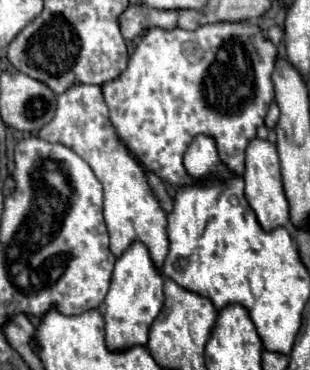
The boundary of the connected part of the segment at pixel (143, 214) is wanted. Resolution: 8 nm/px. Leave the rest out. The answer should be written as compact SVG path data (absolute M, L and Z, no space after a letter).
M72 85L62 95L58 95L58 107L54 119L44 125L38 133L40 139L50 143L62 143L80 155L94 171L104 187L104 219L110 233L110 251L120 257L132 241L142 241L156 267L162 267L168 255L168 235L166 235L166 211L160 207L154 191L148 185L146 169L132 157L126 143L116 135L108 105L102 97L100 85Z

